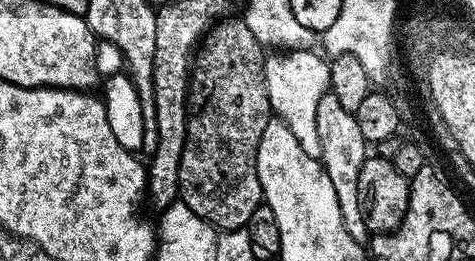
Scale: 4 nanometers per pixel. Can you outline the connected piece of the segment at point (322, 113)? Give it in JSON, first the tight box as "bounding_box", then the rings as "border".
{"bounding_box":[316,93,368,244],"border":[[[327,93],[320,97],[320,106],[316,109],[316,134],[320,136],[322,168],[326,170],[336,189],[336,202],[340,207],[344,229],[348,229],[357,243],[365,244],[368,232],[360,213],[360,169],[368,157],[364,133],[360,133],[360,125],[356,125],[354,112],[344,109],[335,95]]]}

